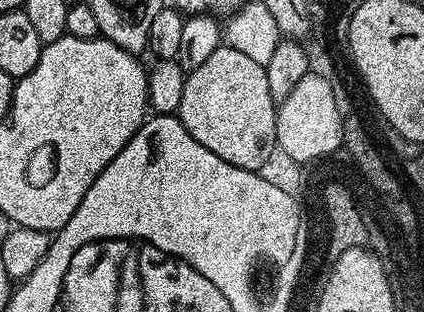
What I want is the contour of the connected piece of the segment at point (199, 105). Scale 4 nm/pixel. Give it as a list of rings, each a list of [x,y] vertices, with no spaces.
[[[219,46],[200,66],[189,69],[182,82],[178,121],[216,158],[224,158],[237,168],[258,172],[264,166],[278,139],[278,113],[272,94],[268,94],[268,74],[263,64],[229,46]]]

